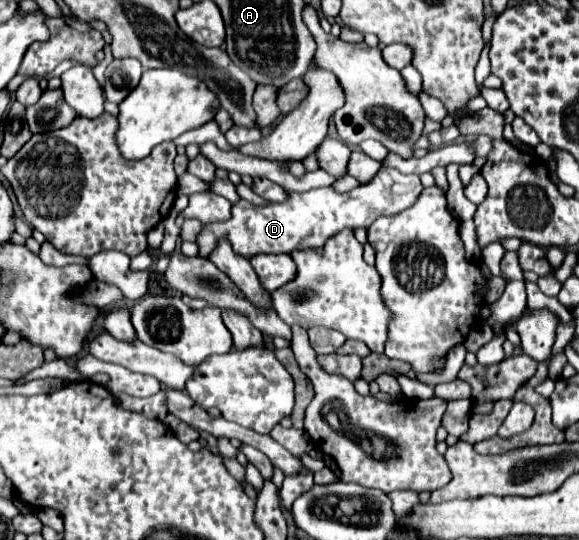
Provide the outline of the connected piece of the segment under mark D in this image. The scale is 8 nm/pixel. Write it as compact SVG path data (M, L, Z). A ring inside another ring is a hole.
M381 168L375 178L365 184L357 186L351 192L337 194L333 188L315 188L301 194L289 194L289 200L283 204L267 204L267 206L253 206L245 200L239 200L233 206L233 216L227 222L215 222L203 226L197 244L199 256L209 256L215 248L219 238L227 238L235 252L245 258L251 258L259 252L263 254L289 254L293 250L307 250L307 248L321 248L327 238L337 234L343 228L355 230L357 226L367 228L379 216L393 216L399 214L419 198L423 184L415 174L403 174L395 168Z

